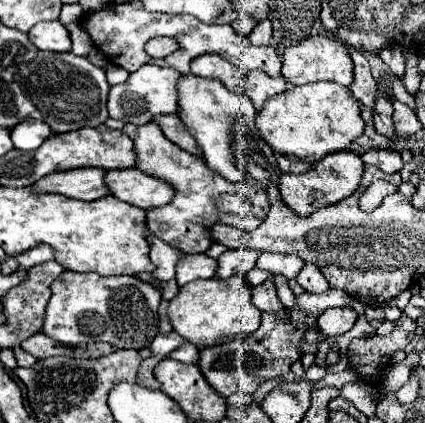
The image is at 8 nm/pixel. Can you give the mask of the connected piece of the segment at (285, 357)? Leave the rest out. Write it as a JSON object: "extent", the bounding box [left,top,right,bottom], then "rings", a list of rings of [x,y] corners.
{"extent":[198,288,350,398],"rings":[[[330,288],[322,294],[310,294],[304,292],[296,298],[296,306],[284,308],[284,312],[262,312],[262,324],[256,332],[252,332],[246,338],[200,350],[200,362],[198,368],[204,374],[206,382],[220,392],[224,398],[246,392],[254,394],[258,386],[266,380],[272,380],[276,376],[284,376],[290,372],[290,366],[302,358],[304,350],[304,334],[306,330],[316,330],[316,316],[322,314],[326,308],[334,306],[348,306],[350,296],[346,292],[338,292],[336,288]]]}

